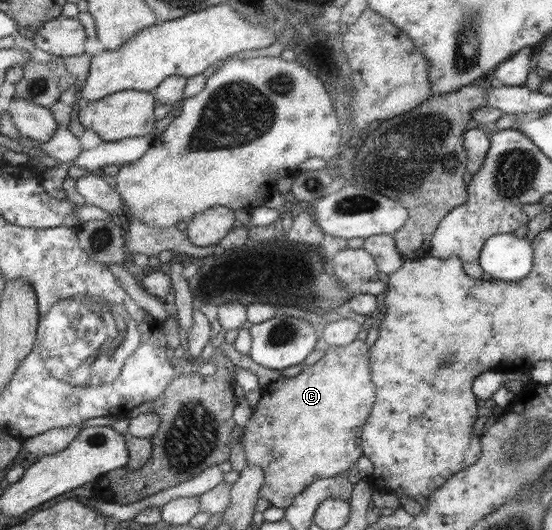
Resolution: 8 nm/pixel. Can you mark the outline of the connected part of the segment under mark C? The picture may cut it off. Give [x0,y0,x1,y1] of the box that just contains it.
[242,339,374,509]

